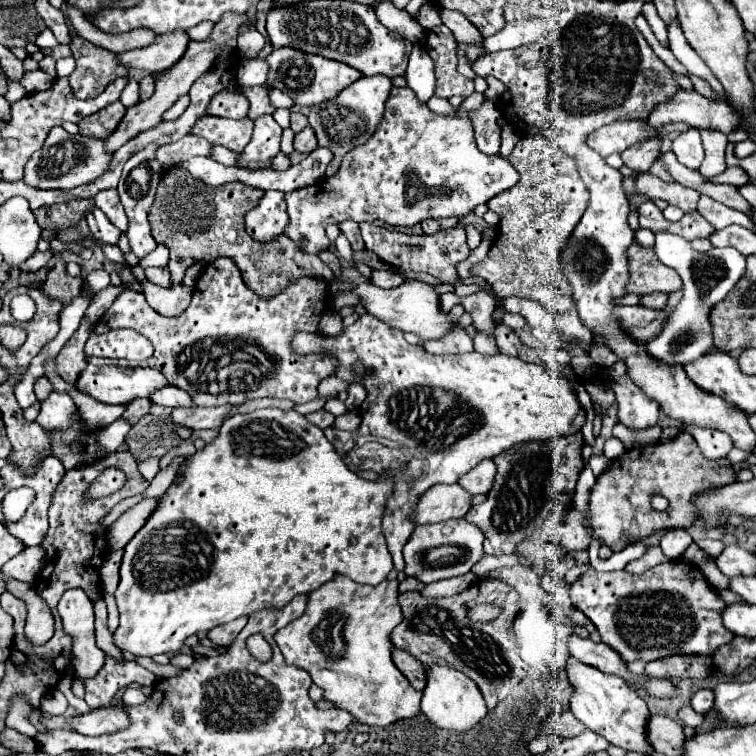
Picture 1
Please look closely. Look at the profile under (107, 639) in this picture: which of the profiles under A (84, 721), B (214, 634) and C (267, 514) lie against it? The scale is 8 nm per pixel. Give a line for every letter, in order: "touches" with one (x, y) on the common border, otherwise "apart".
A: apart
B: apart
C: touches (115, 642)

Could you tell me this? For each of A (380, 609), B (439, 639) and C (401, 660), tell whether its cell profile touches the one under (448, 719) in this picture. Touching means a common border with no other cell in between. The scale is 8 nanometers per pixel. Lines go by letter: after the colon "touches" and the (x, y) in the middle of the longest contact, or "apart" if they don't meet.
A: touches (420, 702)
B: touches (465, 676)
C: touches (426, 678)

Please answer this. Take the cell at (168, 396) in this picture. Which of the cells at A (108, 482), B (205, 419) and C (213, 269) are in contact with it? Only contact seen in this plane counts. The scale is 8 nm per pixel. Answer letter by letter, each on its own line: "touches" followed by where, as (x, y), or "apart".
A: apart
B: touches (184, 407)
C: touches (185, 392)

